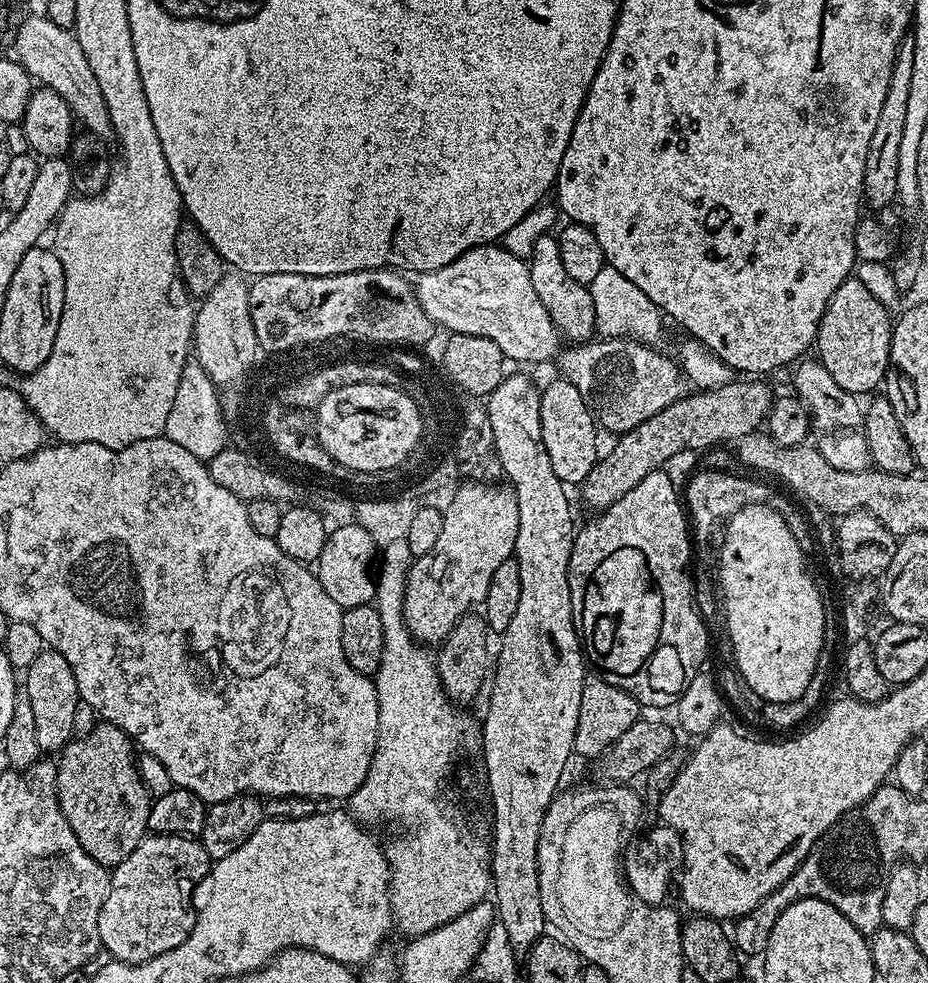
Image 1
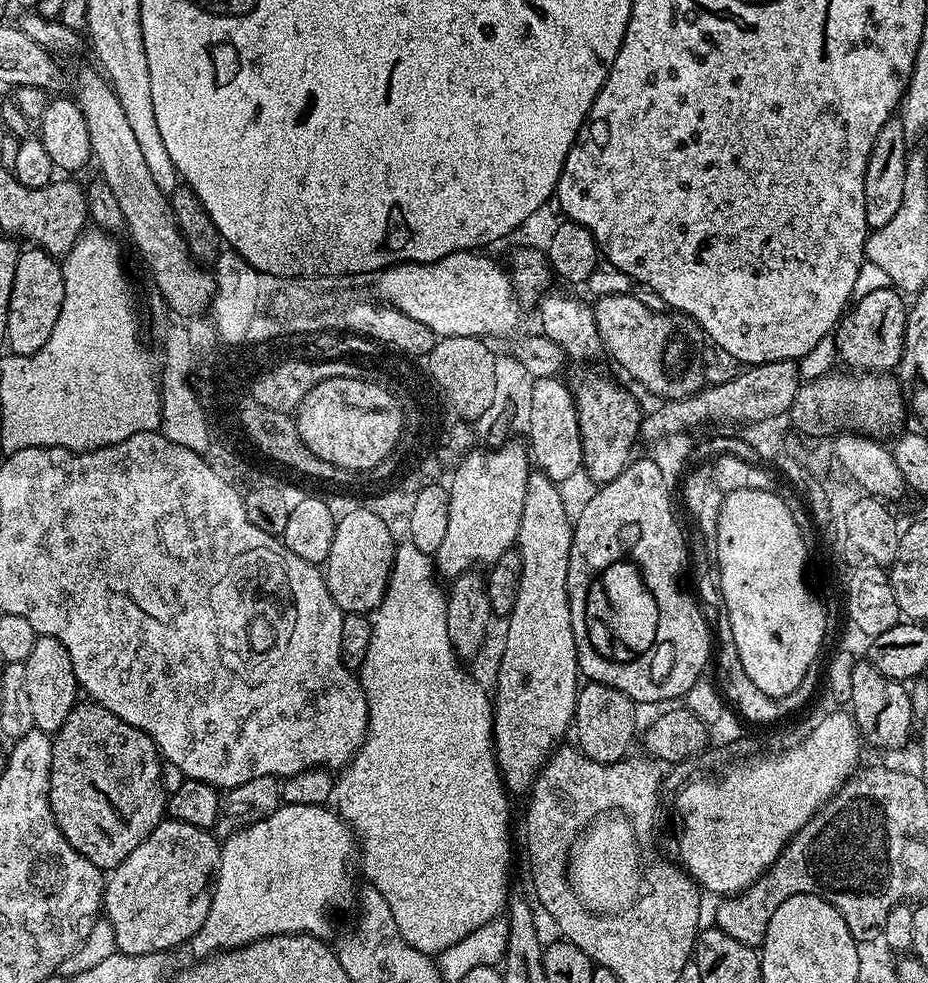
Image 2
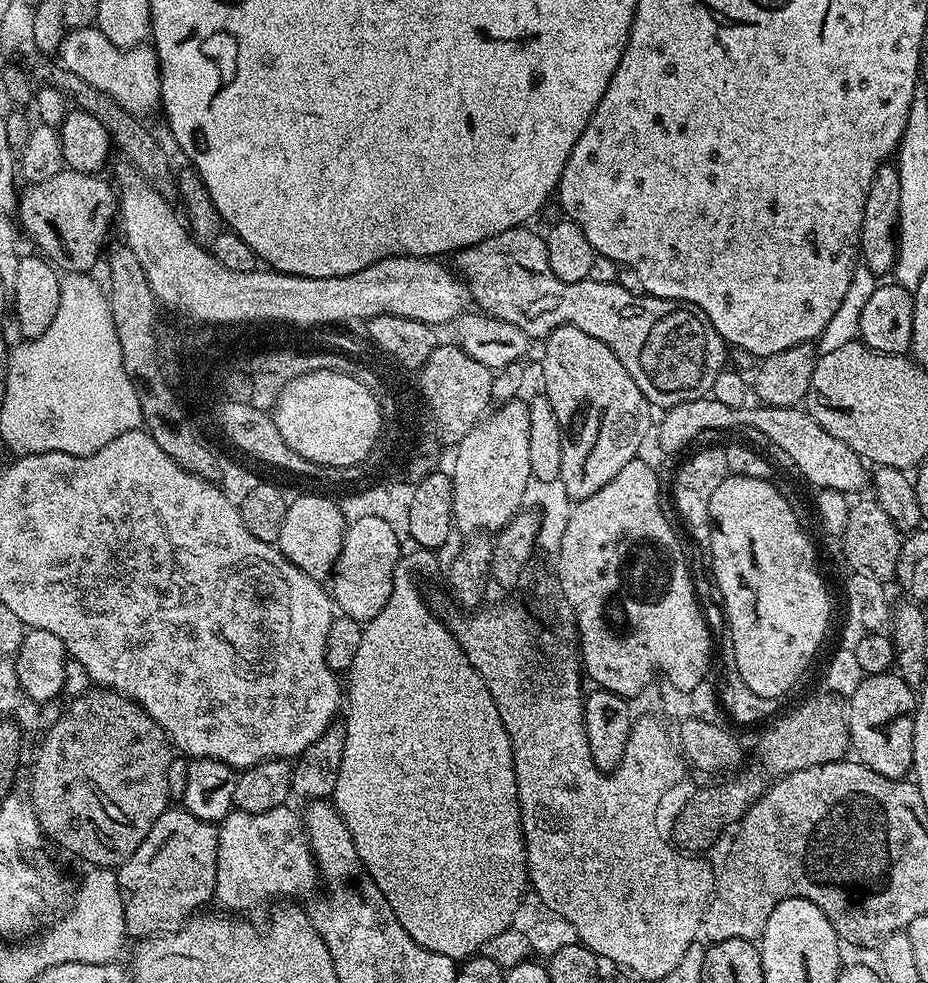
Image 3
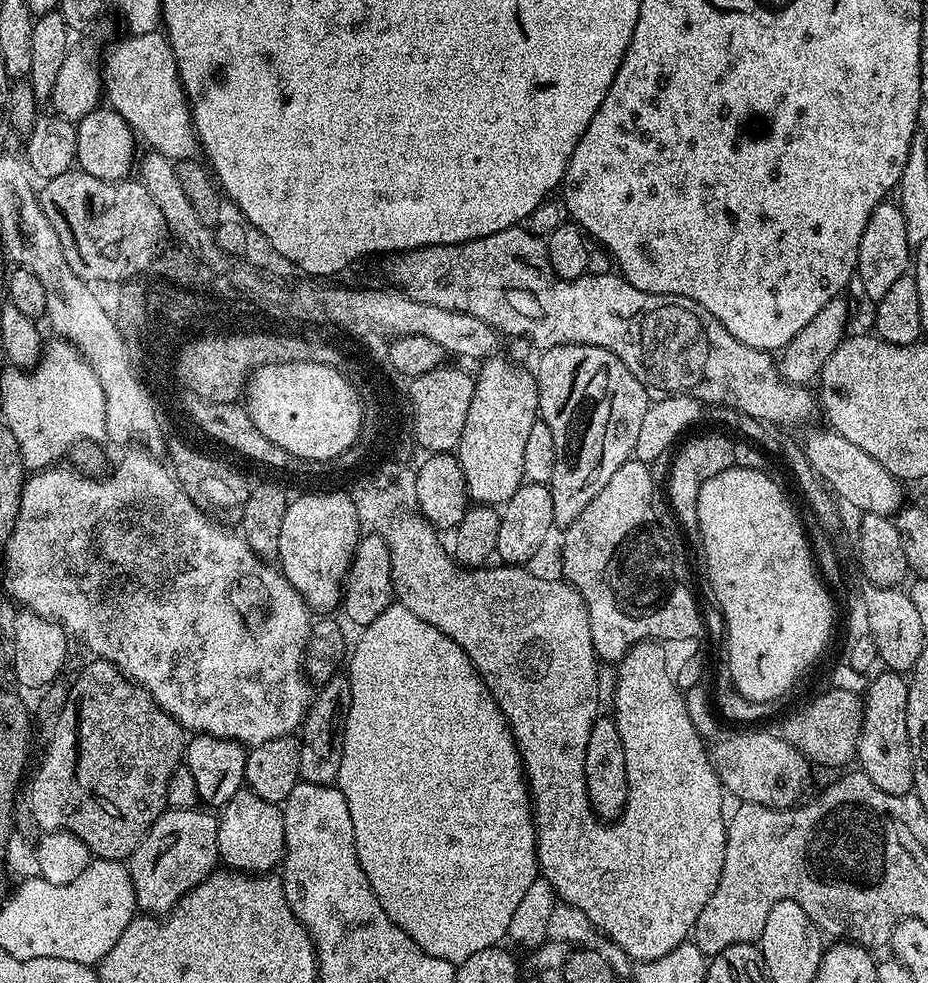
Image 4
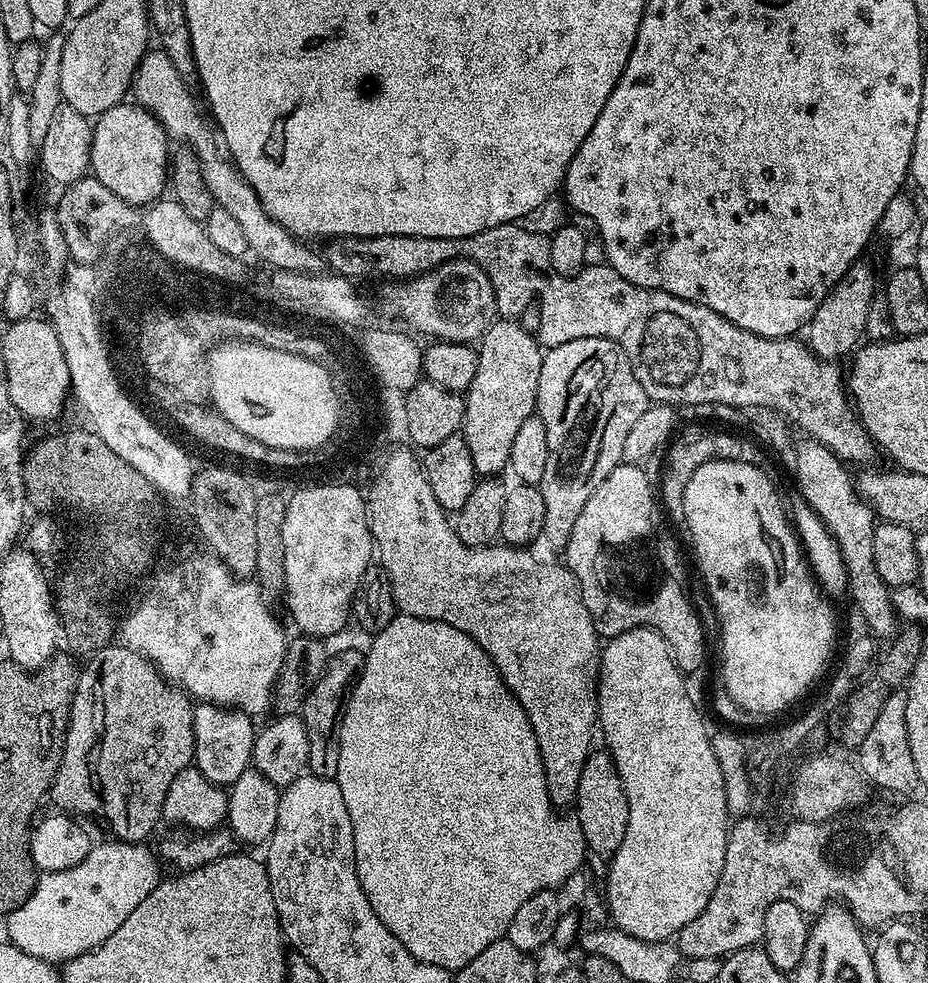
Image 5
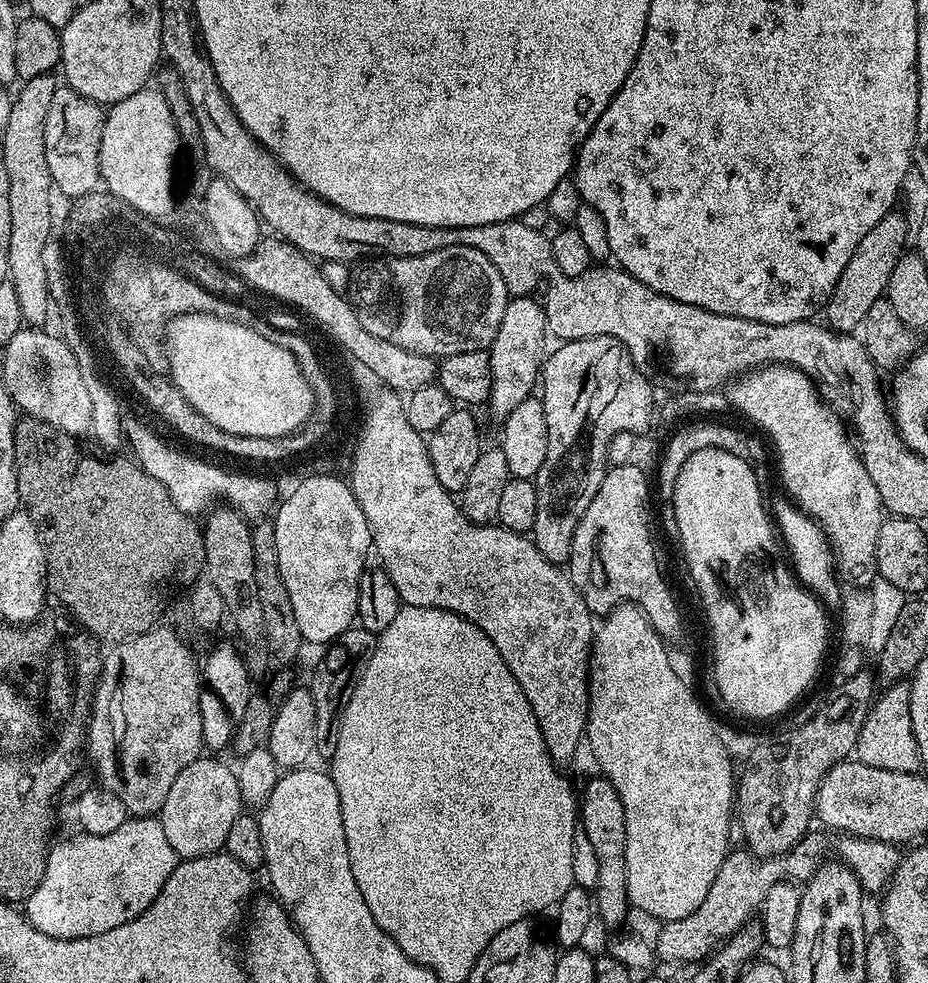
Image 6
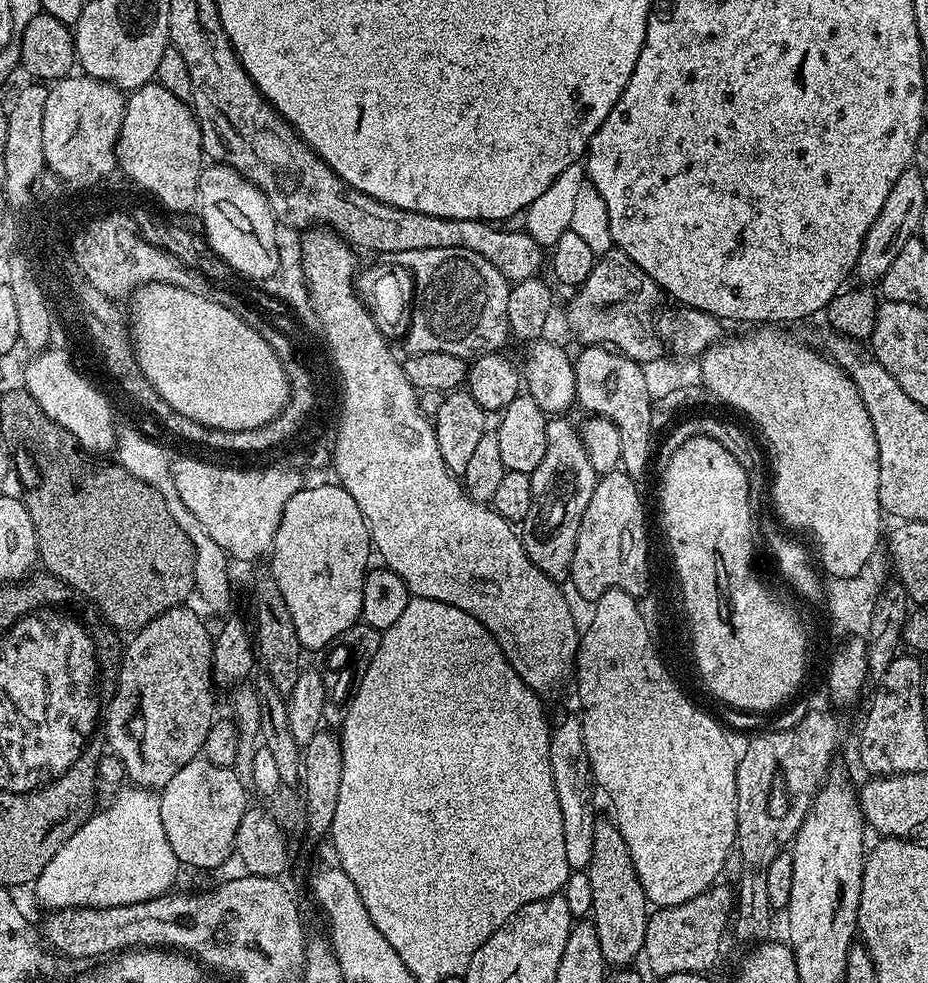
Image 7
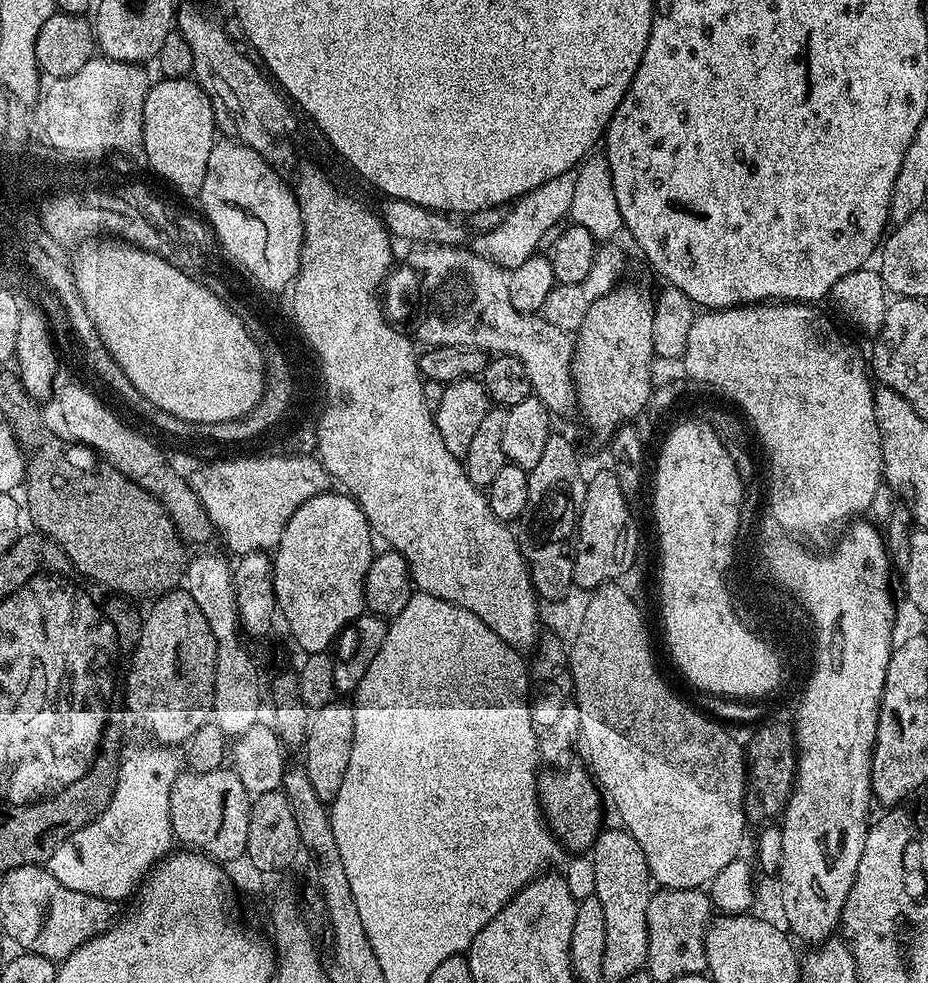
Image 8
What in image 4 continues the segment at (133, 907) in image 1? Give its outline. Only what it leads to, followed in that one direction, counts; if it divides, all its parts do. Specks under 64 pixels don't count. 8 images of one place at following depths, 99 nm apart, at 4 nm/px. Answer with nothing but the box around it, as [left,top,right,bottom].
[126,807,219,918]

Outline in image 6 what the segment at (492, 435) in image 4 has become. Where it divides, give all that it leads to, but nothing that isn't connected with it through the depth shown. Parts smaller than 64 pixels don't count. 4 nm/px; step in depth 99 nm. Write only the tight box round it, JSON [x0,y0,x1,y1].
[487,295,549,418]

